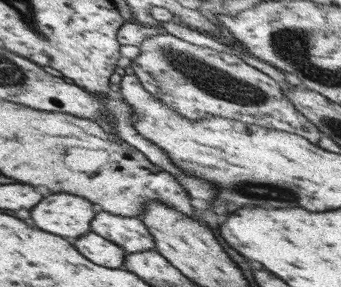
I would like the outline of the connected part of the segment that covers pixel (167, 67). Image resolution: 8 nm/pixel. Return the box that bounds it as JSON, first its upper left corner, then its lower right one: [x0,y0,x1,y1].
[130,33,323,144]

